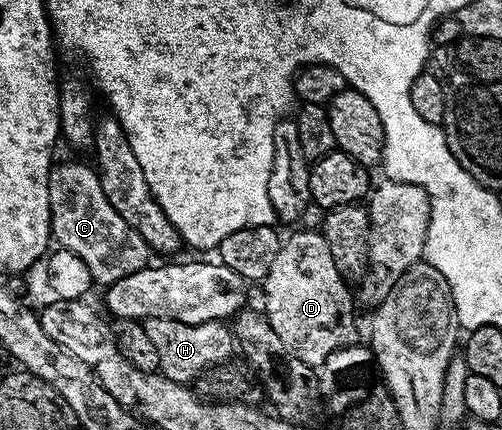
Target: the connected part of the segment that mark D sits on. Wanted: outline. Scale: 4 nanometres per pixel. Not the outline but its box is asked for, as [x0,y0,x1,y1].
[264,229,358,366]

